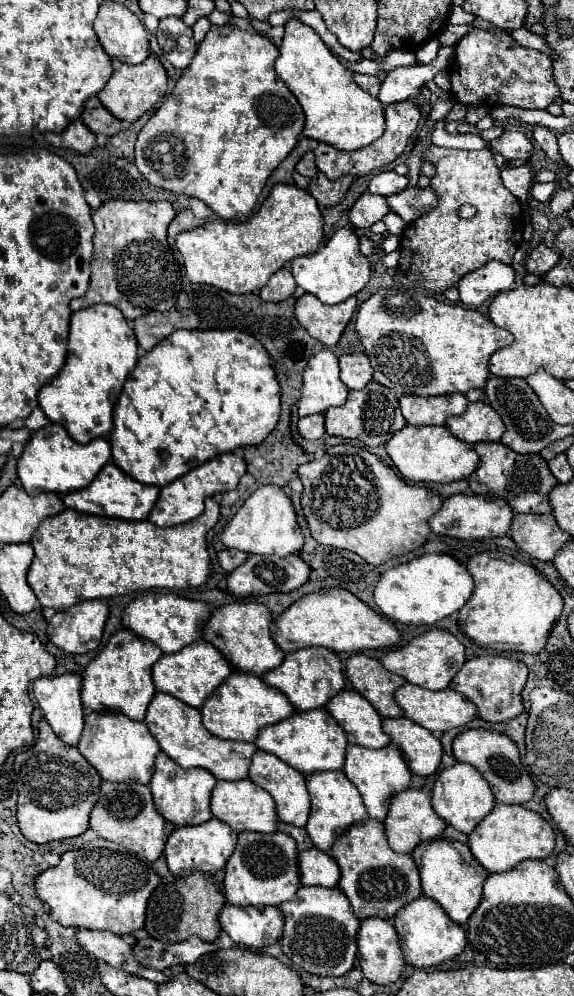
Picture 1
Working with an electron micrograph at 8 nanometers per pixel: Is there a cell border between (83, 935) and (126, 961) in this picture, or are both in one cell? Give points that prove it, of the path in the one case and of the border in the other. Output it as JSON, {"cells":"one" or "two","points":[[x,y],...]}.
{"cells":"one","points":[[127,953]]}

